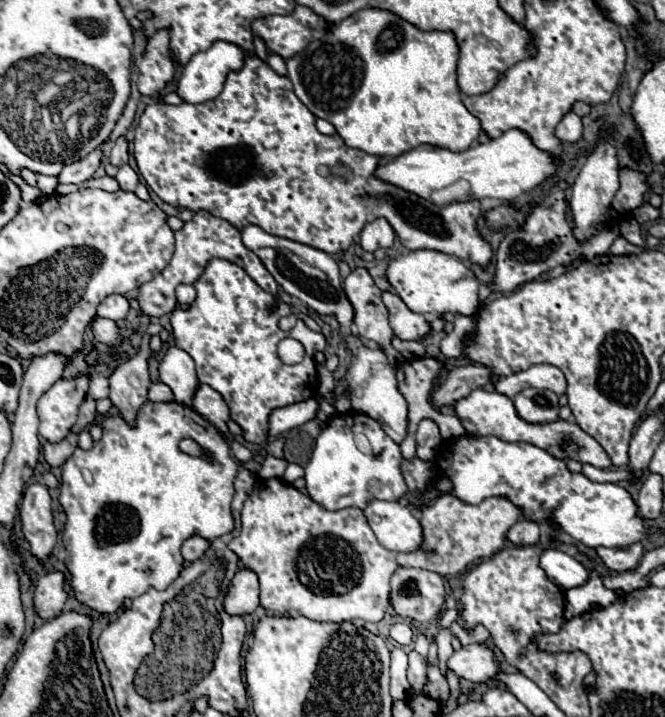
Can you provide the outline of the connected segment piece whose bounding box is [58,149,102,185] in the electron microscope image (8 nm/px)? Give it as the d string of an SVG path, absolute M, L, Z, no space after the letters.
M94 149L86 159L66 165L66 167L60 171L60 175L58 175L58 183L80 185L80 183L88 181L88 179L92 177L92 173L96 171L96 167L100 165L100 157L102 157L102 151L100 151L100 149Z

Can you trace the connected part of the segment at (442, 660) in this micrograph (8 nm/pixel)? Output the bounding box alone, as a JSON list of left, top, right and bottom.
[437,628,454,675]

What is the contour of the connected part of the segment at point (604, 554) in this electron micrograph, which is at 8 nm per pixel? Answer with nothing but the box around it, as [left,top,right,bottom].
[596,543,644,571]

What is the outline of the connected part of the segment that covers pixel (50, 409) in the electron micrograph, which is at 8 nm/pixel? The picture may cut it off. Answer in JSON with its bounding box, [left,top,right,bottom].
[38,375,90,441]

